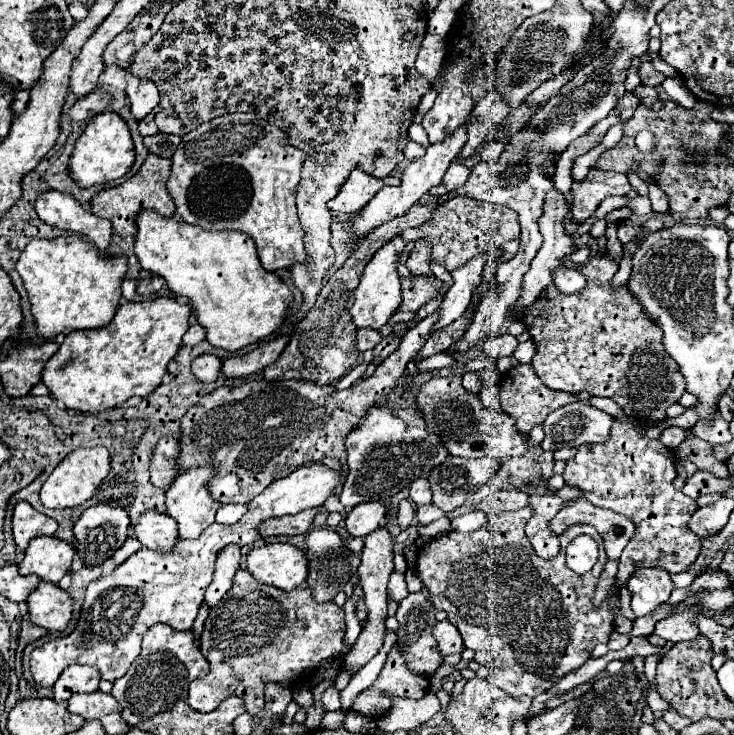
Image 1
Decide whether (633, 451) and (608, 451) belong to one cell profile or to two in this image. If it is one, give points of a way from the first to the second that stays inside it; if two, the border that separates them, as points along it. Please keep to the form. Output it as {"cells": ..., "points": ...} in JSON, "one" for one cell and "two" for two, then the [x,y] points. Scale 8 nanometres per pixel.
{"cells":"one","points":[[629,440],[625,437]]}

